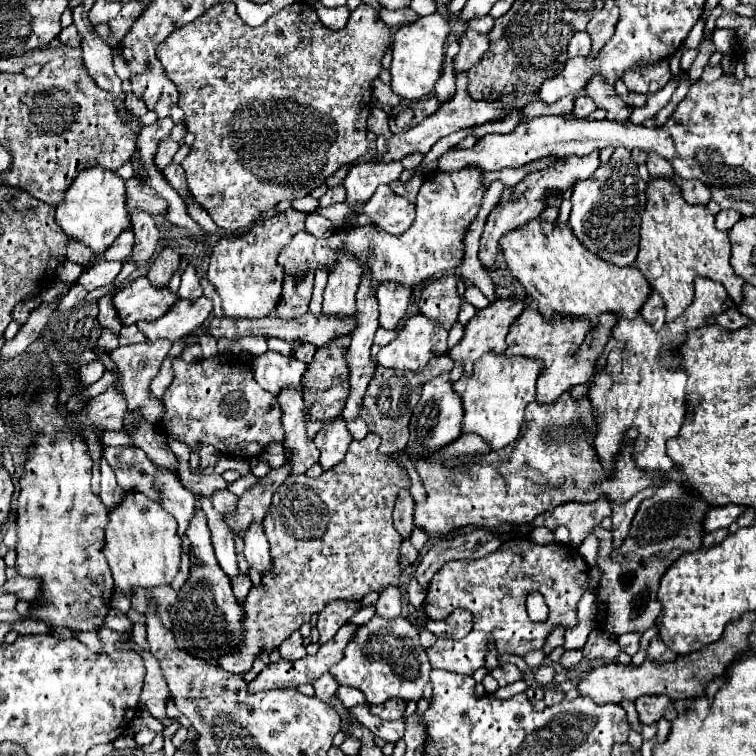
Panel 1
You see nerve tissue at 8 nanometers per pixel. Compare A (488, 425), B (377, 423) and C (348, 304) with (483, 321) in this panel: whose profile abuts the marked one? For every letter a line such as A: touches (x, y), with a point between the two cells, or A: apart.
A: touches (480, 359)
B: touches (450, 357)
C: apart

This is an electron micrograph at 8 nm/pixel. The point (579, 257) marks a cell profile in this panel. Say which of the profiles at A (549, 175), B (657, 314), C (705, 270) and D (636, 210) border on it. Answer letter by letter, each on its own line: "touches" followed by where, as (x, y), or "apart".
A: touches (511, 230)
B: touches (644, 303)
C: touches (644, 276)
D: touches (593, 252)

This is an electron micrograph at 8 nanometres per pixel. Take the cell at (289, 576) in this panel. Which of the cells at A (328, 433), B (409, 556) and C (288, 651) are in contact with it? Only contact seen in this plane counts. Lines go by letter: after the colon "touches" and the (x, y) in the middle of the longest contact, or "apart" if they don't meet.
A: touches (342, 459)
B: touches (399, 556)
C: touches (287, 638)

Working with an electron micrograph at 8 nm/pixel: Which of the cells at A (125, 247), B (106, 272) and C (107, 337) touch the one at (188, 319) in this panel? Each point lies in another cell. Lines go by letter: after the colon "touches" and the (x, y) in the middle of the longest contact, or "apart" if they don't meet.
A: apart
B: apart
C: apart

